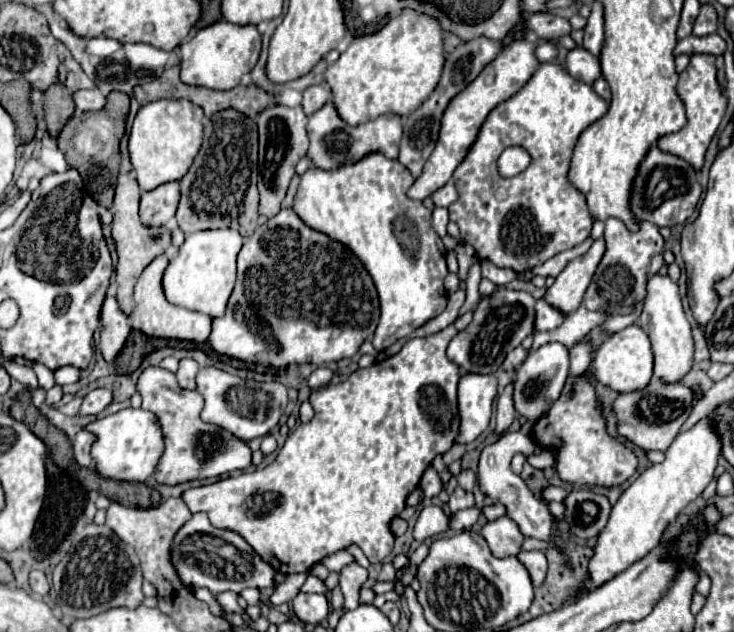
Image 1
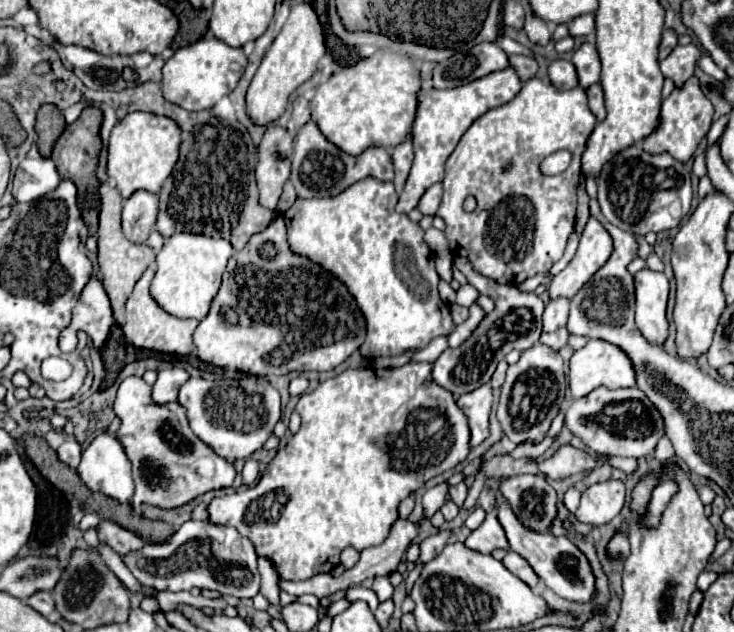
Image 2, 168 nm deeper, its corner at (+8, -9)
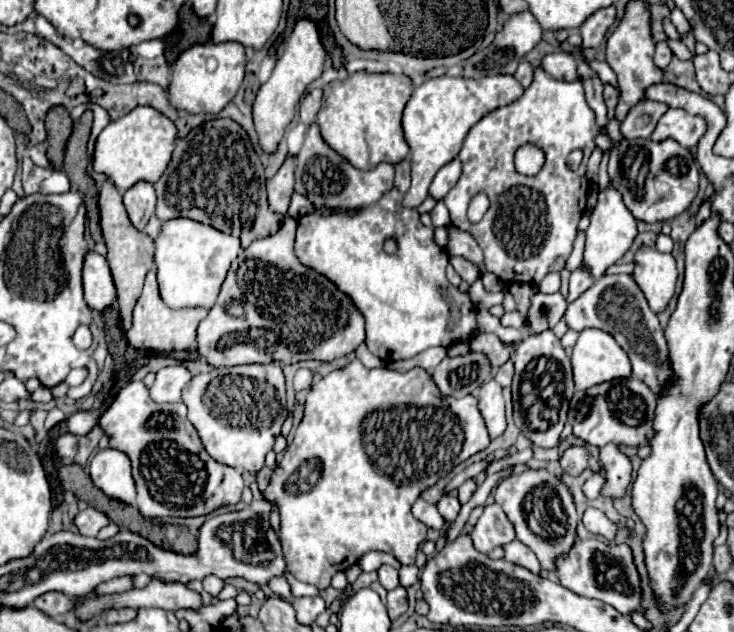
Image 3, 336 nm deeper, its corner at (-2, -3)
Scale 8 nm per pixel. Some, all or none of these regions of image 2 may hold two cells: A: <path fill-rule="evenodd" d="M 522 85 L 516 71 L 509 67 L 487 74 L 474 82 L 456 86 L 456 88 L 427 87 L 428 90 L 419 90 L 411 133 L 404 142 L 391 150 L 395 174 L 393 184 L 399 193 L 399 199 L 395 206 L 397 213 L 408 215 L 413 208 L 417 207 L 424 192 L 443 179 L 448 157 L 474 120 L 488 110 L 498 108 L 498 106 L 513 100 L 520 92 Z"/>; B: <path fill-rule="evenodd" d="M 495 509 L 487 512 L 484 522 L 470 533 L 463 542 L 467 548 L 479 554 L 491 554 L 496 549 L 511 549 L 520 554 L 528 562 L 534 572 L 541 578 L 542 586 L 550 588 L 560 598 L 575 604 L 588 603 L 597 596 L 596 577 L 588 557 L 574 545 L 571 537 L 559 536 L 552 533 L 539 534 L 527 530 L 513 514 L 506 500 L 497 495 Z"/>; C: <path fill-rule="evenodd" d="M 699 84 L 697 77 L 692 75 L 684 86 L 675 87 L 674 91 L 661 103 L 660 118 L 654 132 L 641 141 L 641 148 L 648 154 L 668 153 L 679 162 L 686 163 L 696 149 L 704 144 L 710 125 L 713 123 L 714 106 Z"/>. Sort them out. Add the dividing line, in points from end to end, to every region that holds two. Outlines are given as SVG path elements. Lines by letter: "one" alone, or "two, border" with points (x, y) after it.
A: two, border (410, 134), (414, 155), (401, 193)
B: two, border (496, 508), (496, 516), (503, 529), (509, 548)
C: one

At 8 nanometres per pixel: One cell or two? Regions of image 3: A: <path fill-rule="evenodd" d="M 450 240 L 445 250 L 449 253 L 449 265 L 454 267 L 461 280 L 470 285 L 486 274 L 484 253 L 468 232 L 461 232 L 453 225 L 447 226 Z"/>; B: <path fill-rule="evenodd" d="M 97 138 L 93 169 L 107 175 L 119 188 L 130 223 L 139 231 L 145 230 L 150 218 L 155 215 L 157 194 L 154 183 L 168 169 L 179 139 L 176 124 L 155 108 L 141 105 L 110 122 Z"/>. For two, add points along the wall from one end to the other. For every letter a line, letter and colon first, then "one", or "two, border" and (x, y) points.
A: two, border (449, 255), (462, 255), (465, 257), (477, 268), (479, 277)
B: two, border (153, 185), (149, 181), (137, 181), (123, 193)

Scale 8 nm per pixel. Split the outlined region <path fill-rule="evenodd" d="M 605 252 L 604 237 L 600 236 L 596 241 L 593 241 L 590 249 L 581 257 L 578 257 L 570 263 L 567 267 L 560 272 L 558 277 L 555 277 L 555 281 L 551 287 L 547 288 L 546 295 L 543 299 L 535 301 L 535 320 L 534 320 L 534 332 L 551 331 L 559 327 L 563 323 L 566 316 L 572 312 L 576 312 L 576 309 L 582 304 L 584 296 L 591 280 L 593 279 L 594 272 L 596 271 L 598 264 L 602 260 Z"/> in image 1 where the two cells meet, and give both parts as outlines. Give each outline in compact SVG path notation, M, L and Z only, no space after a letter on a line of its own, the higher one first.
M600 236L593 241L590 249L581 257L578 257L560 272L551 287L547 288L544 299L546 303L559 309L564 316L576 312L582 304L584 296L598 264L605 252L604 237Z
M540 299L535 301L535 320L534 332L551 331L563 323L566 316L555 309L546 300Z

